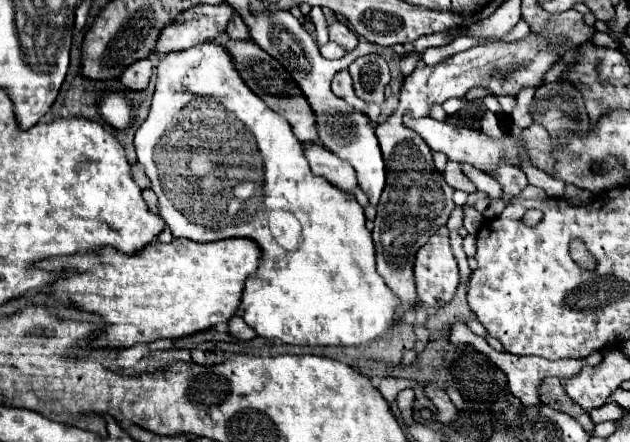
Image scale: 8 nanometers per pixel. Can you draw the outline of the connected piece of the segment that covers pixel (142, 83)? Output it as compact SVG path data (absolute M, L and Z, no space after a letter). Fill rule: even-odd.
M142 58L142 60L130 64L124 70L122 76L120 76L120 80L130 90L144 90L148 86L150 74L152 74L152 60L150 58Z

